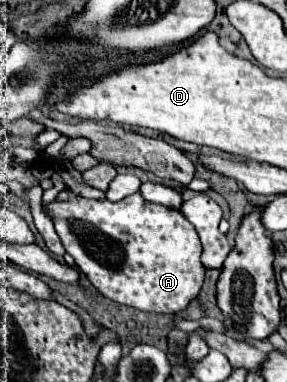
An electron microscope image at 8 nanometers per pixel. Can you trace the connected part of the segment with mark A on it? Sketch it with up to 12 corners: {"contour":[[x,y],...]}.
{"contour":[[140,193],[48,211],[104,297],[174,315],[204,281],[180,211]]}

